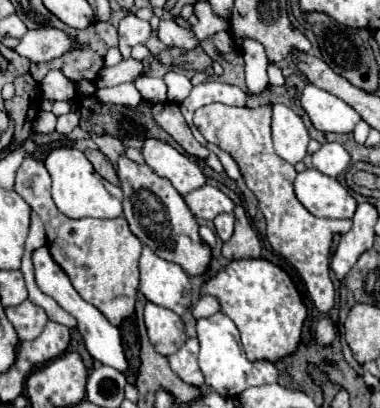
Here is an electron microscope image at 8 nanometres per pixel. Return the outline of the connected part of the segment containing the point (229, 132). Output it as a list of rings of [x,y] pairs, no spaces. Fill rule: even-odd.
[[[208,104],[194,112],[194,126],[200,134],[226,150],[238,164],[246,186],[256,194],[260,202],[260,210],[268,224],[268,242],[270,246],[282,254],[302,276],[308,296],[320,312],[330,312],[334,306],[334,286],[330,280],[330,248],[336,230],[350,230],[352,220],[320,220],[312,216],[294,194],[294,178],[296,170],[292,164],[282,160],[274,148],[270,138],[270,118],[272,108],[248,108],[248,106],[226,106],[226,104]]]

